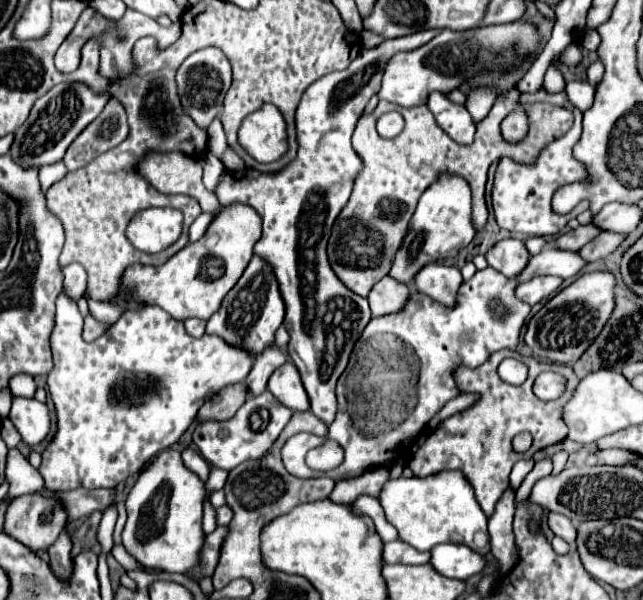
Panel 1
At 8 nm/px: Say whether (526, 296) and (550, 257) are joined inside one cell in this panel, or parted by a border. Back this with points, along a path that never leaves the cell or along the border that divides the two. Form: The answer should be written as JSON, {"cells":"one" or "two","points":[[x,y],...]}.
{"cells":"two","points":[[518,285],[522,284],[523,282],[526,282],[528,279],[539,276],[556,276],[563,279]]}

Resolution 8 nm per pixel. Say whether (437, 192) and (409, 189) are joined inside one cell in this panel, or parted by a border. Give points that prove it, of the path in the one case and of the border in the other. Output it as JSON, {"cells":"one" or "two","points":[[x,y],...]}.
{"cells":"two","points":[[408,229],[420,195],[437,179],[440,173],[458,174],[465,178],[472,192],[472,212]]}

